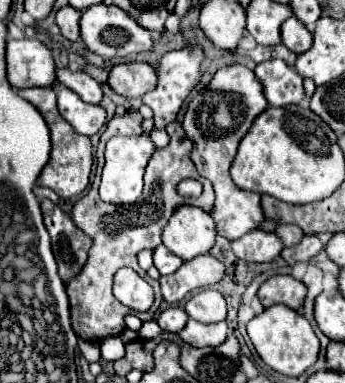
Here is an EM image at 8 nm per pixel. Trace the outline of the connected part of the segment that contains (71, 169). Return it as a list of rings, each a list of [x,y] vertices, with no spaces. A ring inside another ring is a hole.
[[[25,88],[25,90],[19,90],[17,94],[25,100],[29,100],[43,114],[43,118],[51,130],[51,142],[53,142],[51,160],[43,168],[43,172],[39,176],[39,184],[57,192],[59,198],[71,198],[71,196],[81,194],[89,184],[89,174],[91,174],[91,164],[93,164],[91,140],[87,136],[73,132],[71,124],[57,112],[57,94],[53,92],[53,88]]]

